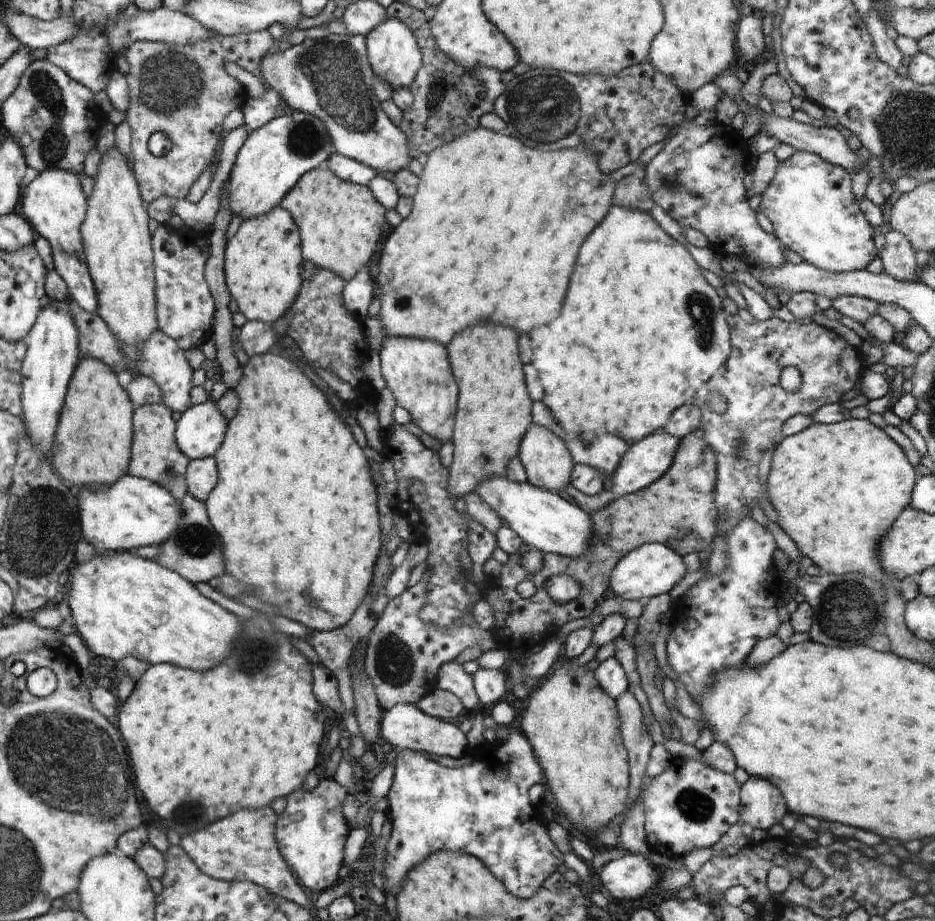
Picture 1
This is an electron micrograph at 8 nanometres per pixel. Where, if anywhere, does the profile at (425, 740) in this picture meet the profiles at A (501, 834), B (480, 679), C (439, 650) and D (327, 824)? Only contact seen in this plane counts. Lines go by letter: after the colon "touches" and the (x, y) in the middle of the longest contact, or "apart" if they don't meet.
A: touches (406, 748)
B: apart
C: touches (399, 703)
D: apart

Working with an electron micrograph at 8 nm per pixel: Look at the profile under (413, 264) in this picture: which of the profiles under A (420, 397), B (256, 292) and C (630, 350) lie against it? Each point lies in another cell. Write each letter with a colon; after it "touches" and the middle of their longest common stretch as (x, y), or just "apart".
A: touches (418, 338)
B: apart
C: touches (572, 273)

